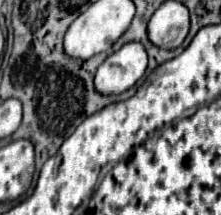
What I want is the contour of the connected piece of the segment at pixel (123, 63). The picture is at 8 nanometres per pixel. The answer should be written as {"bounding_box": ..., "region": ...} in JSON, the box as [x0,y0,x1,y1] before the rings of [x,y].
{"bounding_box":[94,43,148,95],"region":[[[126,43],[98,67],[94,87],[100,95],[124,93],[144,75],[146,65],[148,55],[144,55],[144,47],[140,43]]]}

